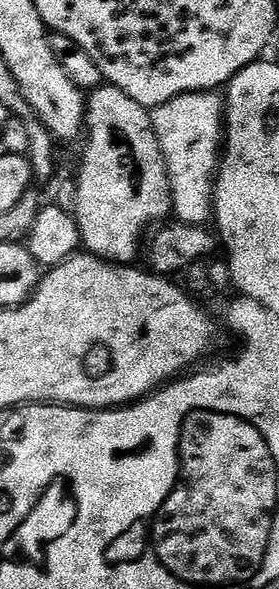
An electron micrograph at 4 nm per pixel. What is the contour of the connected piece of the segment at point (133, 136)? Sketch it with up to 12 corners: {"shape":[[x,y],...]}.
{"shape":[[88,95],[84,249],[136,263],[175,210],[150,111]]}

